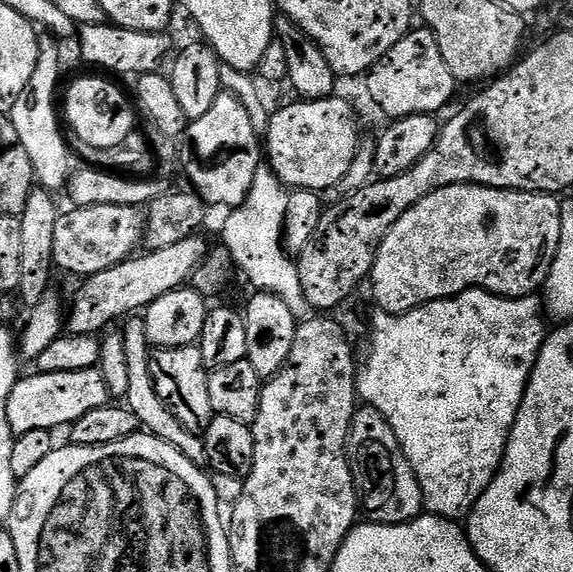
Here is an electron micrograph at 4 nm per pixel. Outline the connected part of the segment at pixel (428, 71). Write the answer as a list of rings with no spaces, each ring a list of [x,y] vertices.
[[[425,25],[415,26],[407,35],[400,37],[390,52],[366,72],[364,82],[371,101],[390,121],[413,115],[437,116],[438,111],[444,110],[453,101],[454,90],[460,87],[440,54],[436,37]]]

